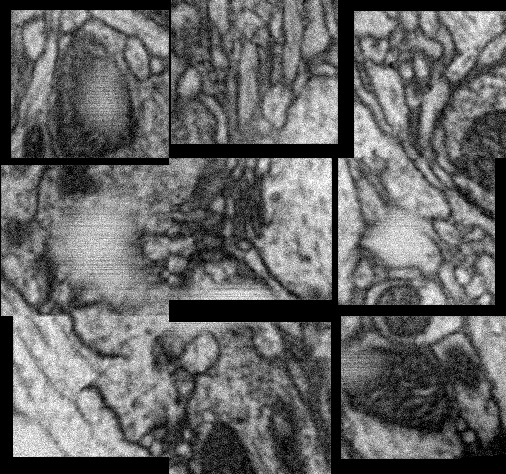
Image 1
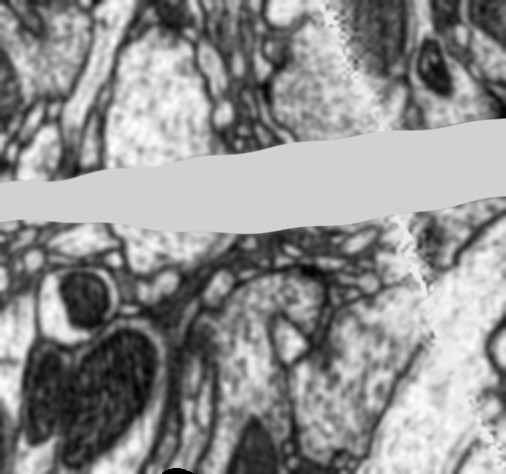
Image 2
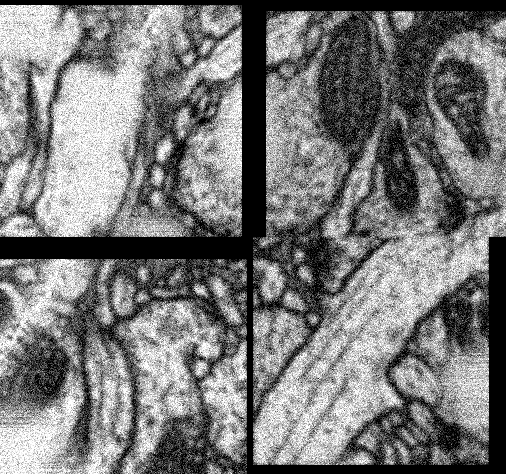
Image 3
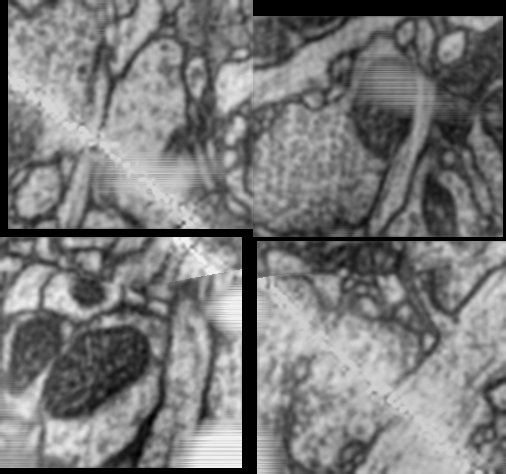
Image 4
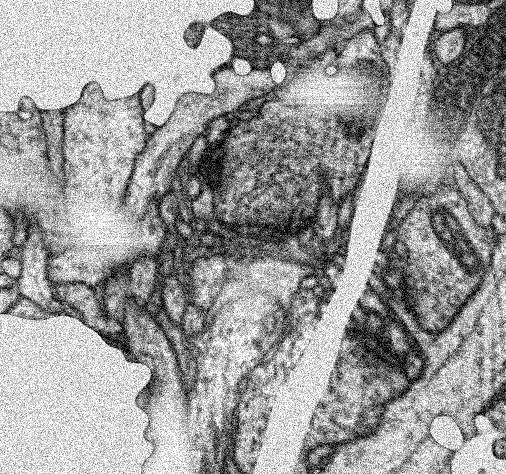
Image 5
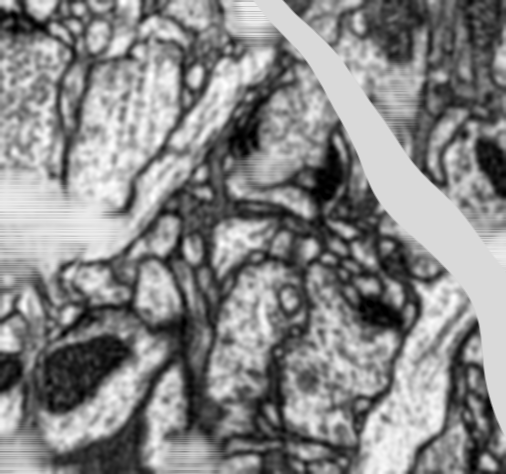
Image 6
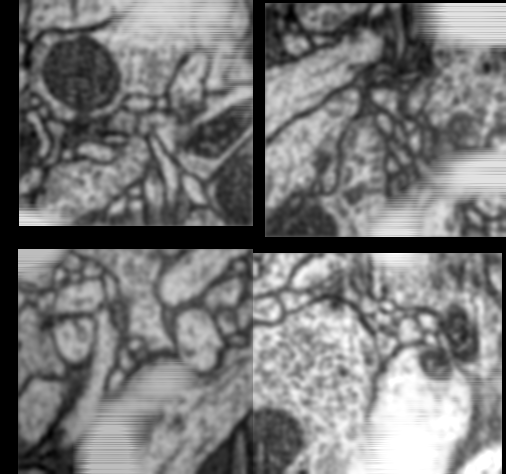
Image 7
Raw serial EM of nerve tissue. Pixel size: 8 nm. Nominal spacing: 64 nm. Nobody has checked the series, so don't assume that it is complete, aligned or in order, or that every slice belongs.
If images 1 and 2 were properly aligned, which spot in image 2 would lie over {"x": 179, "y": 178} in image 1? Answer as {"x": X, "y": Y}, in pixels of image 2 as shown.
{"x": 307, "y": 129}

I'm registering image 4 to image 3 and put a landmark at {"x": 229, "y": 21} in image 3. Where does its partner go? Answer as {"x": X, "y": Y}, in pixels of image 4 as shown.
{"x": 271, "y": 47}

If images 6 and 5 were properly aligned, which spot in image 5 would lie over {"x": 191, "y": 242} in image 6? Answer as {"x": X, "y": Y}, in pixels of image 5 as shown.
{"x": 168, "y": 279}

